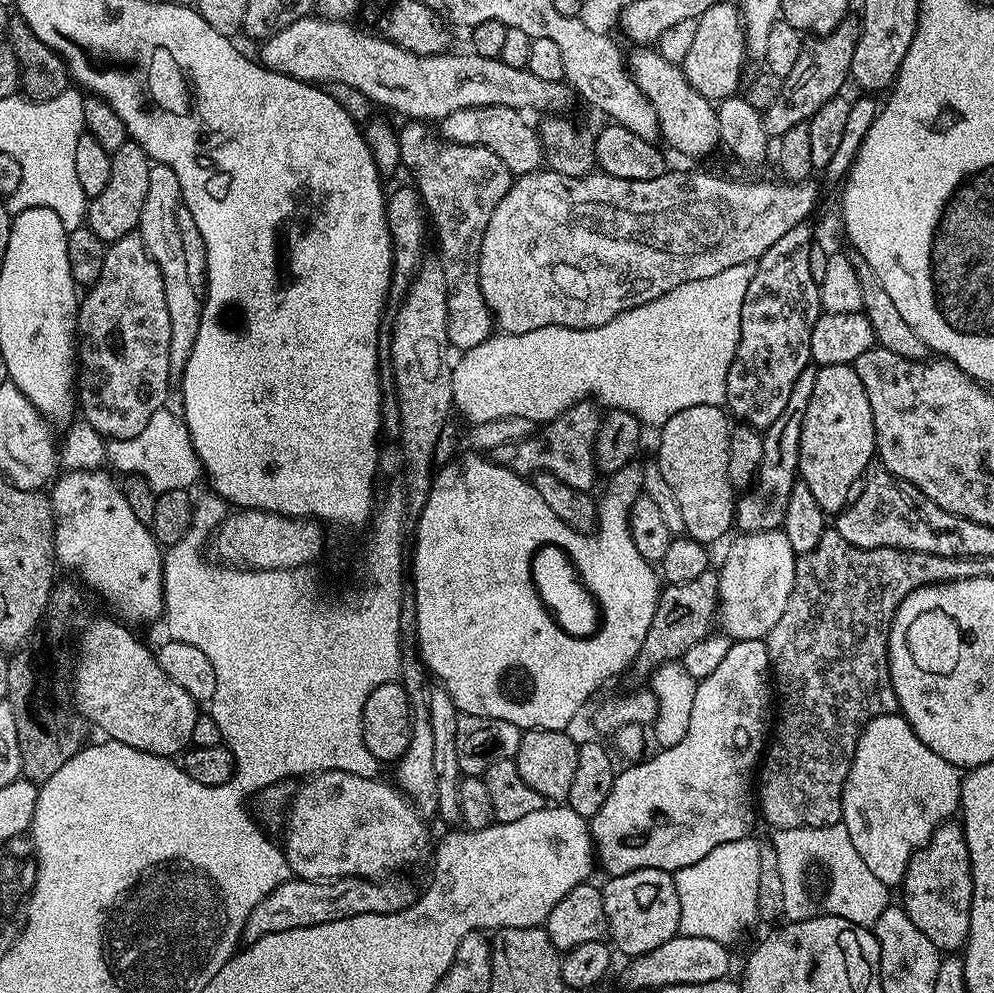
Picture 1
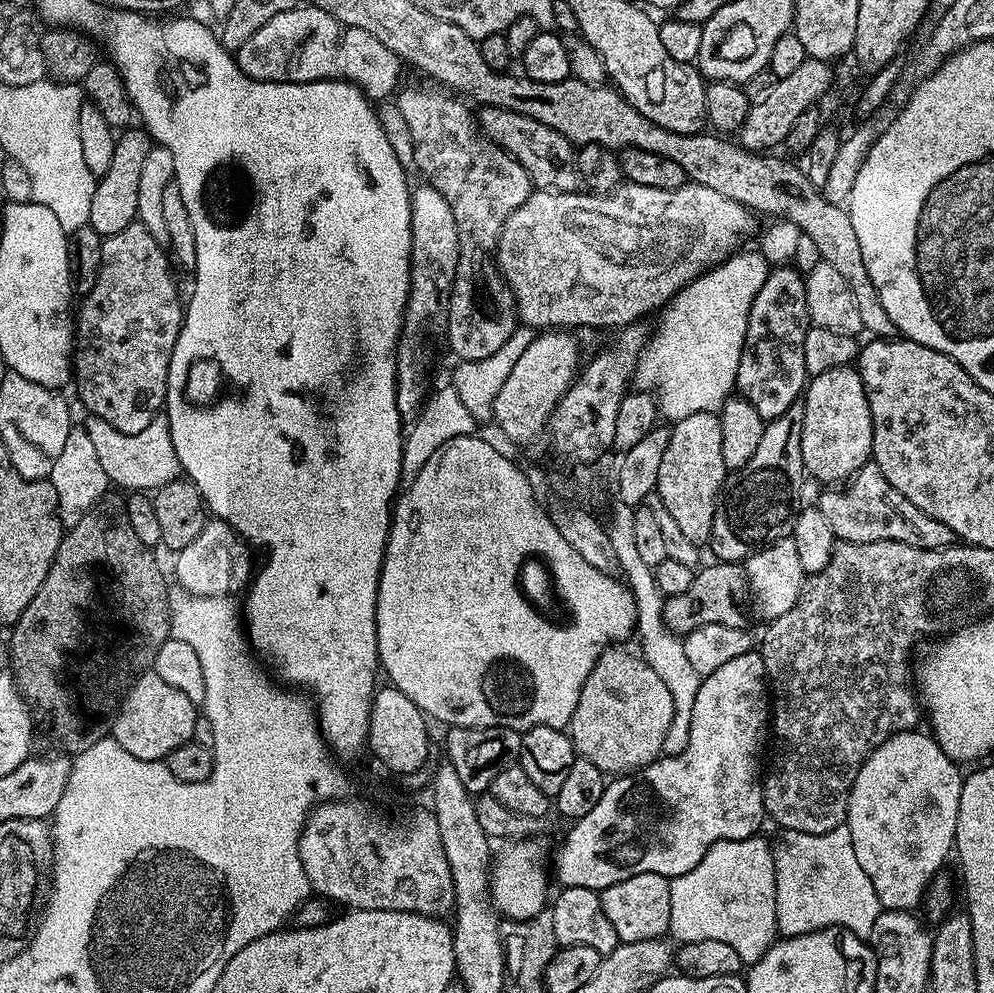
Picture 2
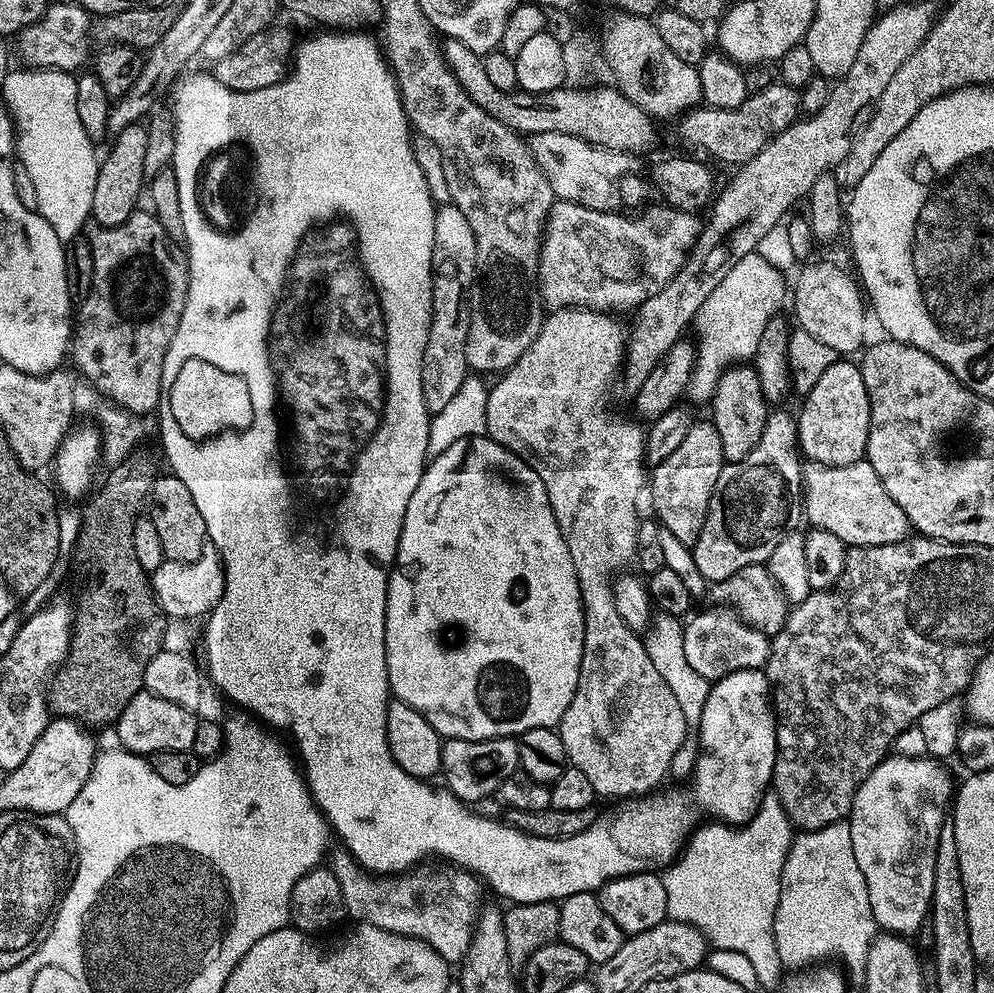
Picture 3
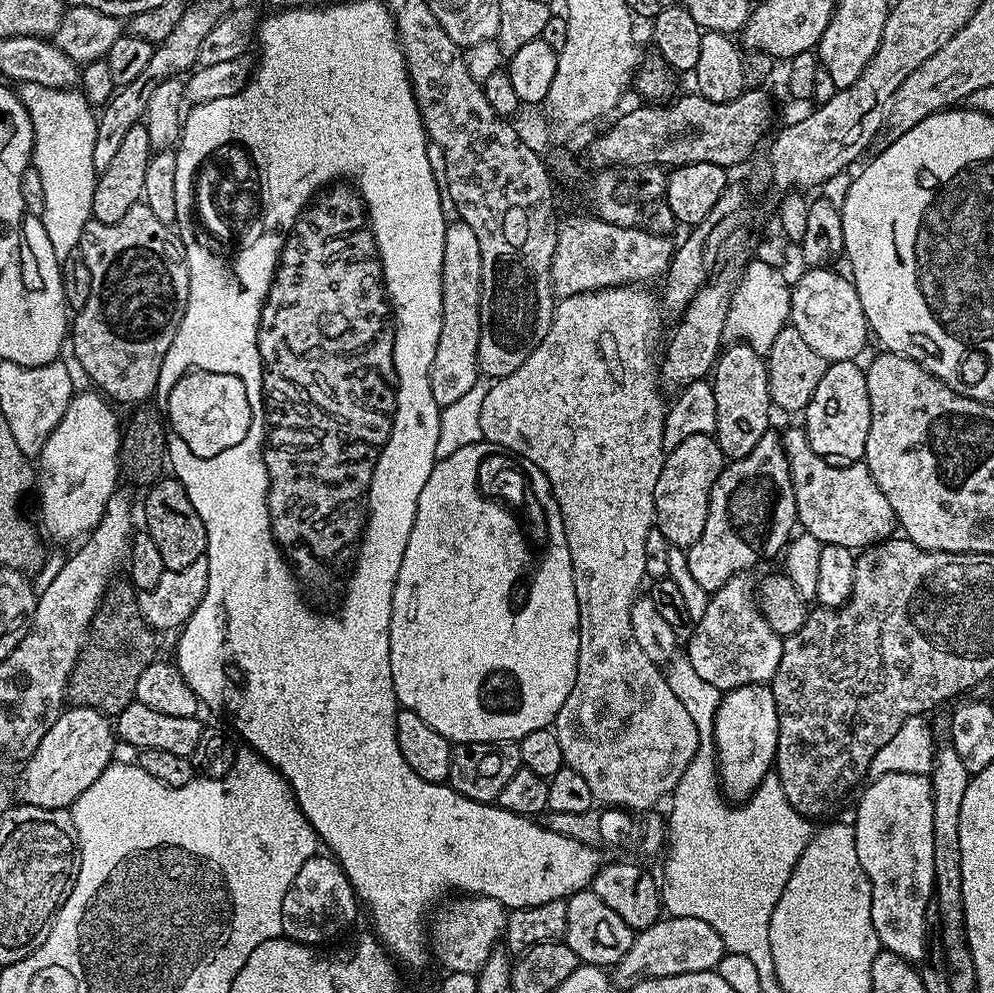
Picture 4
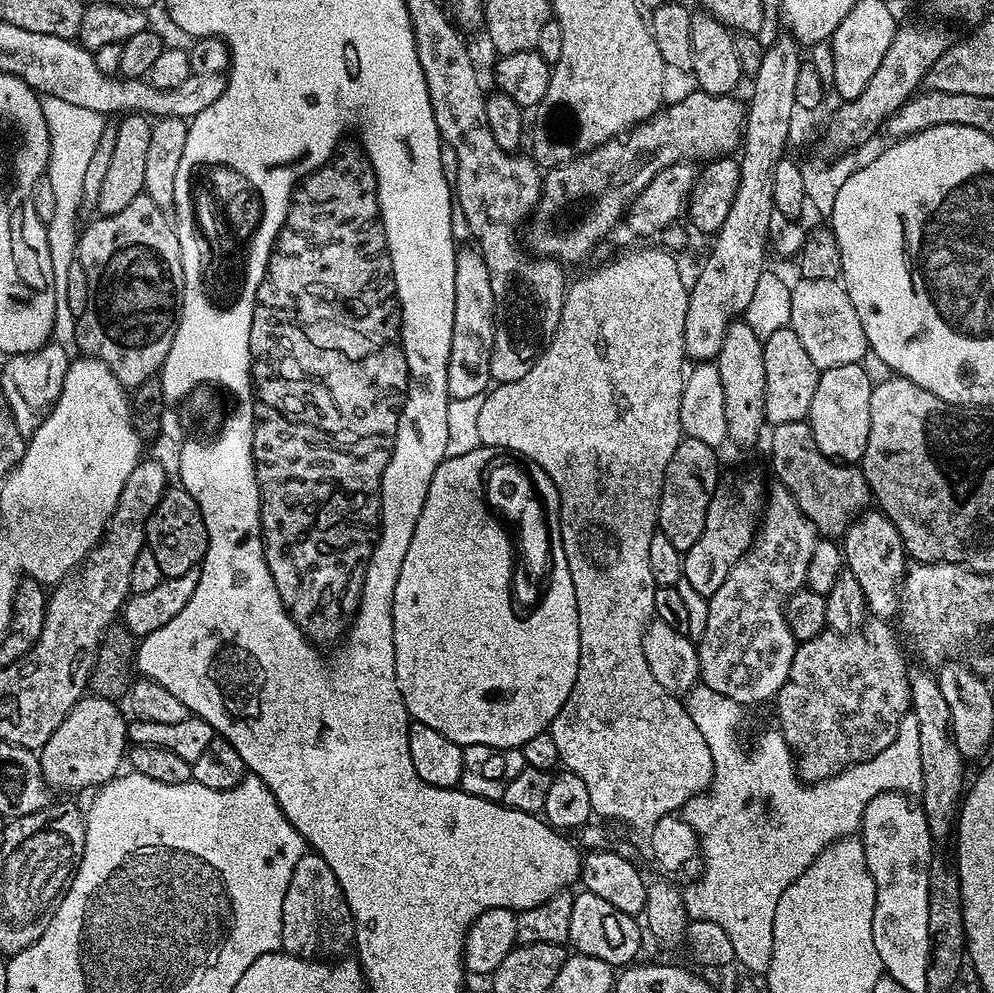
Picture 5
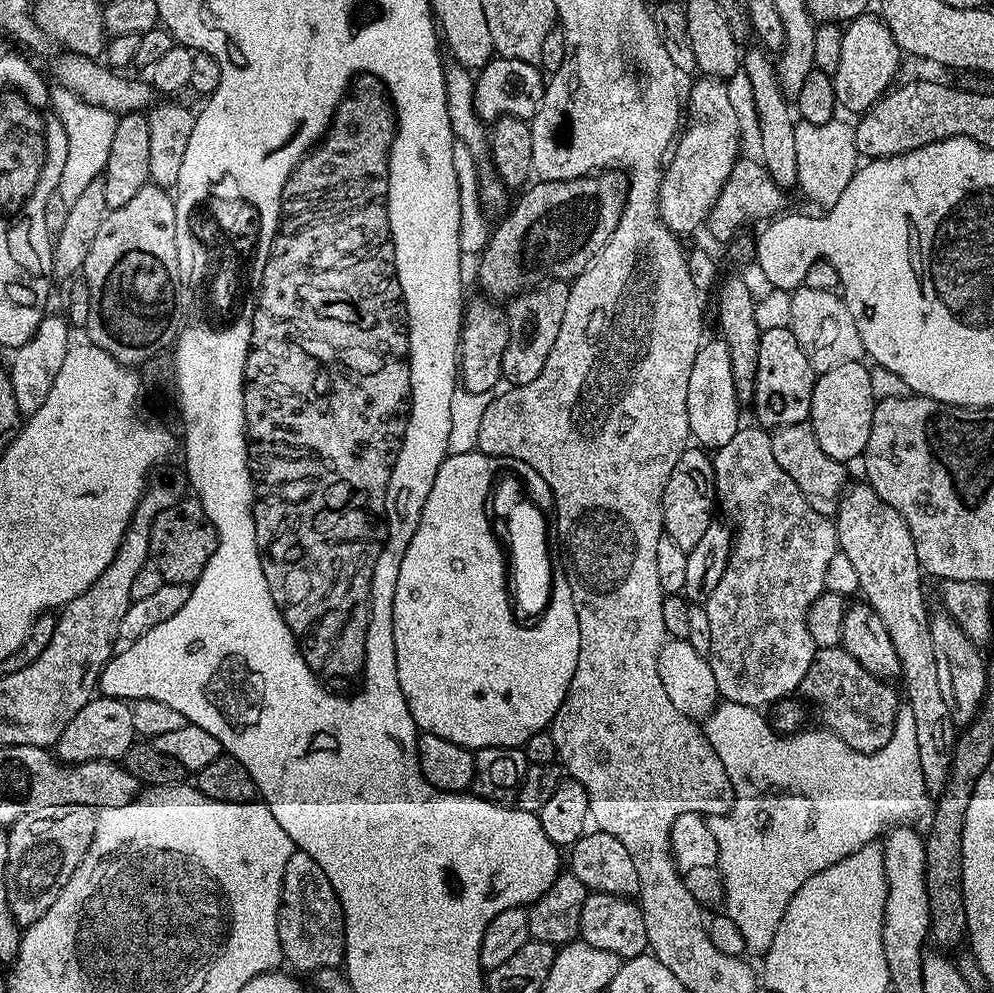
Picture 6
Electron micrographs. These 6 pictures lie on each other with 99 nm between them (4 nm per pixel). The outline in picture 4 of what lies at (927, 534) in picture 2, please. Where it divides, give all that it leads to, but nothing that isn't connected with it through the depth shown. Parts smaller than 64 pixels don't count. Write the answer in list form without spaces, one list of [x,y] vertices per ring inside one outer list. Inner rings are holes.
[[[800,426],[782,432],[782,443],[788,459],[788,479],[792,481],[799,527],[814,534],[821,546],[833,544],[864,550],[867,544],[879,545],[897,531],[894,510],[868,473],[867,464],[833,462],[818,455]]]

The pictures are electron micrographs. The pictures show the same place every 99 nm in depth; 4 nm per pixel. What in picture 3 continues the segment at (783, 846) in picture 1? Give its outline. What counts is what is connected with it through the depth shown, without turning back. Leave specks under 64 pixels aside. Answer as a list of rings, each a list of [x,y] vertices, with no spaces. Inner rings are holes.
[[[839,820],[836,824],[813,832],[801,831],[793,835],[782,870],[778,906],[774,910],[774,946],[778,946],[781,965],[788,970],[797,966],[810,966],[819,961],[816,960],[819,956],[832,956],[837,952],[850,967],[860,970],[868,961],[868,951],[877,935],[866,878],[862,878],[862,870],[858,870],[858,862],[854,862],[854,846],[850,842],[847,820]]]

